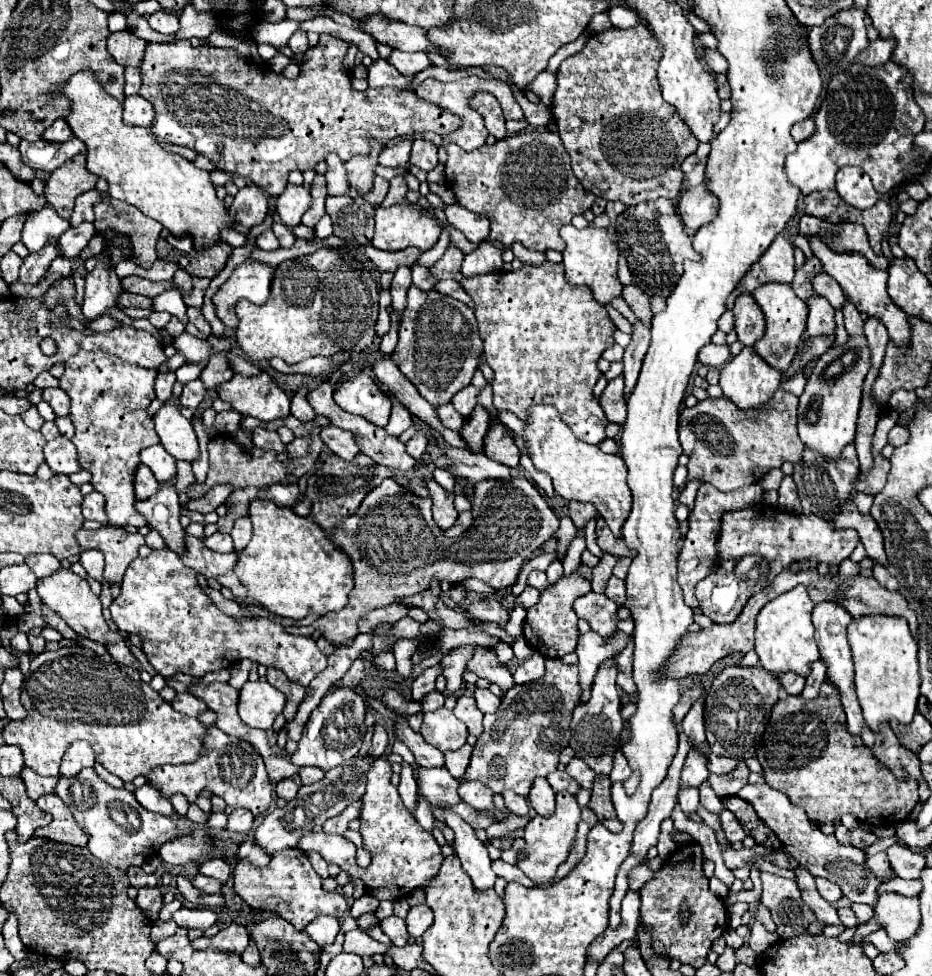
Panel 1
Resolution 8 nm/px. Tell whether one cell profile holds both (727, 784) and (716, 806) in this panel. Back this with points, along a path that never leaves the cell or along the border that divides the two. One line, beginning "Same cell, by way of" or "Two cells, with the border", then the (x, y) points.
Two cells, with the border (707, 781), (707, 784), (709, 784), (709, 786), (712, 788), (712, 791), (723, 801)

